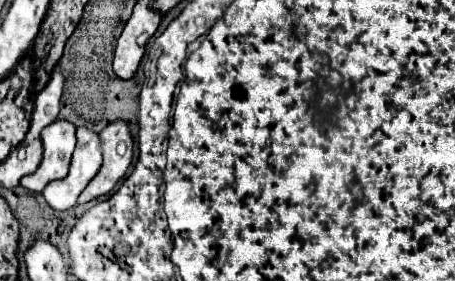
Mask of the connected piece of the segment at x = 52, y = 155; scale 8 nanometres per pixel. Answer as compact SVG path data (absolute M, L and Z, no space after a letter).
M55 121L41 131L45 147L43 161L33 175L21 179L21 185L31 193L41 193L47 183L67 177L69 161L75 149L75 127L67 121Z

